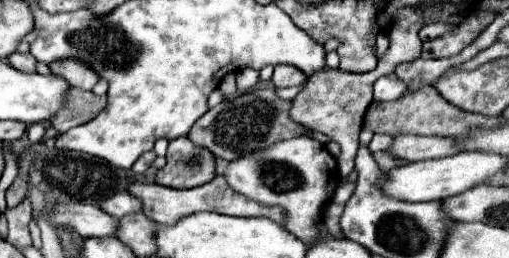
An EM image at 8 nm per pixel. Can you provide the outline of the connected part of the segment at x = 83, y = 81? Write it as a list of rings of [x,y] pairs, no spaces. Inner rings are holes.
[[[73,59],[55,61],[49,67],[55,75],[61,75],[75,89],[93,89],[93,85],[99,81],[99,77],[89,67],[85,67],[79,61],[73,61]]]

